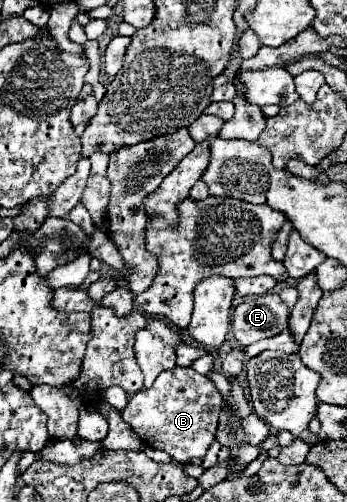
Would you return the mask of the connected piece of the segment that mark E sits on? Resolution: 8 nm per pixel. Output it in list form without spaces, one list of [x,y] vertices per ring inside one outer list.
[[[278,293],[244,297],[242,303],[232,309],[232,335],[240,347],[252,345],[284,331],[288,315],[290,309],[282,305]]]

